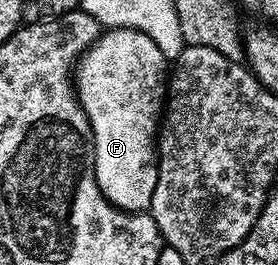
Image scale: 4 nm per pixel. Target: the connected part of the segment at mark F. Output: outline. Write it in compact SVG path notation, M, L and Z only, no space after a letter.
M105 29L94 45L80 55L74 67L74 93L92 129L92 171L104 197L120 210L144 212L151 207L154 184L158 184L158 127L169 70L169 59L150 36L137 30L110 29Z

